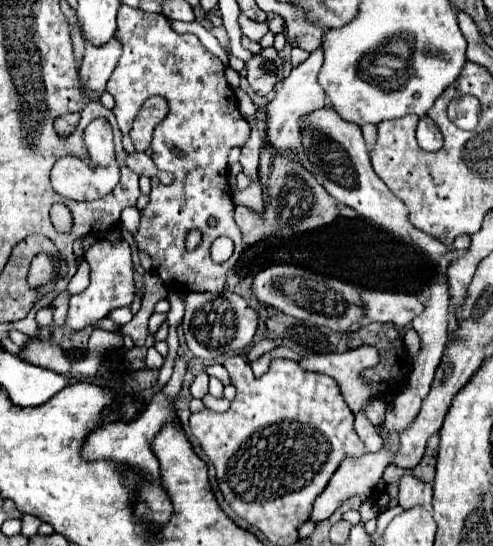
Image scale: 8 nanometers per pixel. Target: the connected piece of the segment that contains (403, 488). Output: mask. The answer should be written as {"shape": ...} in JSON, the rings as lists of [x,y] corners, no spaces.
{"shape":[[[403,476],[399,480],[399,506],[403,506],[405,510],[415,506],[431,510],[431,496],[433,496],[431,484],[425,484],[413,476]]]}

